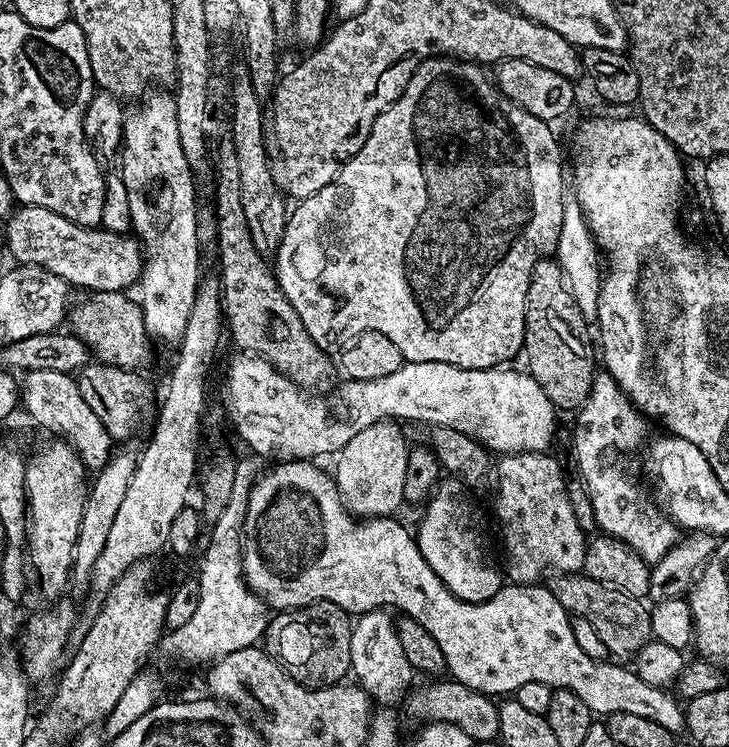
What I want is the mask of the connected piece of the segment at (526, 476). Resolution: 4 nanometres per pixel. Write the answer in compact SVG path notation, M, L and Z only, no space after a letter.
M510 452L501 455L494 464L494 481L496 480L496 520L500 523L500 536L504 539L504 552L508 555L508 568L506 564L506 576L509 581L520 582L525 579L524 576L524 556L528 560L533 560L536 564L541 564L544 568L553 568L556 574L576 574L584 567L584 559L586 558L586 550L589 541L586 539L586 533L582 530L582 526L578 526L578 518L574 518L574 506L570 506L570 498L568 497L568 480L564 472L560 469L558 461L548 452Z

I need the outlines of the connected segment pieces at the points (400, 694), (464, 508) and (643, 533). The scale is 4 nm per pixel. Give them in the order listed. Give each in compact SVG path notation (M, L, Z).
M377 610L365 612L352 625L352 637L350 638L350 662L352 663L351 675L355 683L359 684L377 705L396 704L407 697L413 687L412 679L414 673L410 666L410 661L406 658L406 653L402 650L402 642L398 642L396 633L396 620L387 616L387 611Z
M441 483L433 491L427 504L423 505L418 521L416 545L422 558L430 562L430 570L442 578L442 582L455 596L466 602L486 602L494 598L502 587L502 568L496 565L488 549L488 536L484 533L484 520L480 512L468 501L465 485Z
M607 374L593 378L589 400L575 413L576 429L572 440L576 443L578 475L588 487L590 502L594 502L597 529L630 546L649 566L660 561L678 542L678 525L663 507L636 481L628 469L624 452L632 452L648 432L649 421L643 412L632 405L632 399Z

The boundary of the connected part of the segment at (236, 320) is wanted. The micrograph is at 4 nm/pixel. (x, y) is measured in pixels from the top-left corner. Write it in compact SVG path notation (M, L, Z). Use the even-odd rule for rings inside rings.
M224 142L220 148L220 157L214 160L214 168L220 173L216 176L216 200L214 215L216 218L216 234L220 244L220 268L224 271L222 279L222 312L226 317L226 332L232 335L239 351L244 354L263 356L284 376L292 379L297 386L305 390L320 390L323 384L331 385L334 376L334 360L327 351L313 342L310 334L306 334L304 319L290 306L290 302L282 294L273 269L264 262L265 257L254 246L254 238L250 238L250 226L246 226L246 214L242 211L240 201L240 175L238 174L238 158L231 143Z

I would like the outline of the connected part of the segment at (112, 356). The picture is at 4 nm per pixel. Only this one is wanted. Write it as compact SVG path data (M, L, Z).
M93 292L87 298L88 304L80 304L77 308L75 305L71 309L71 331L88 344L91 355L97 361L129 370L139 369L139 364L148 360L150 343L141 305L124 292Z

